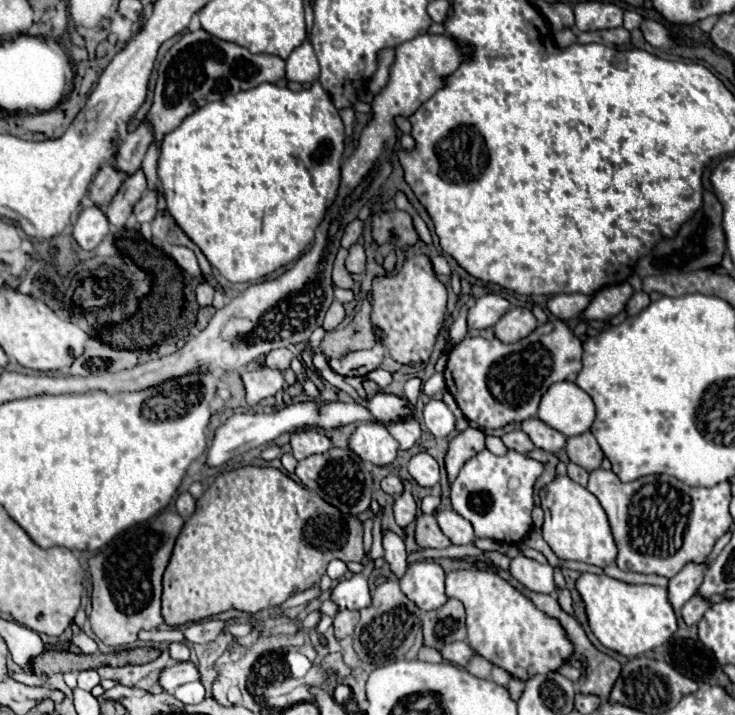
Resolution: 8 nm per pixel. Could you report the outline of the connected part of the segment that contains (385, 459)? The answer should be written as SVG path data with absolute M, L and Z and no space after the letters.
M364 422L358 424L356 432L352 434L350 450L376 466L388 466L396 458L398 442L380 422Z

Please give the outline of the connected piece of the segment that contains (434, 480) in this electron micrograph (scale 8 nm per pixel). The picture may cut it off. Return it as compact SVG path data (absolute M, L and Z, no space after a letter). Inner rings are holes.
M426 452L416 454L416 456L410 460L408 472L412 474L412 478L414 478L420 486L426 486L426 488L438 484L438 480L440 480L438 462L436 462L430 454L426 454Z

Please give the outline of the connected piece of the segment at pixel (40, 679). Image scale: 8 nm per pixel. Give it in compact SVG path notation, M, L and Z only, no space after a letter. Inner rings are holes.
M24 670L24 672L20 672L20 674L14 674L14 672L12 672L12 678L24 682L24 684L28 684L28 686L36 686L36 684L46 684L46 682L48 682L46 676L36 676L34 672L28 672L28 670Z

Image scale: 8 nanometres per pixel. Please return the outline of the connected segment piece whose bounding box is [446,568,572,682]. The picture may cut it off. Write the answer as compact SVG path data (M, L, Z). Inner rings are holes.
M460 568L446 576L446 596L456 598L466 608L468 644L494 666L504 668L518 680L530 680L536 674L560 670L572 658L572 640L564 636L560 620L544 616L528 596L512 588L508 580L490 570Z

